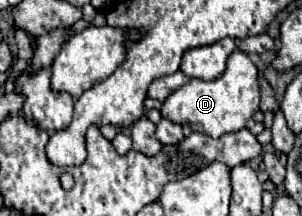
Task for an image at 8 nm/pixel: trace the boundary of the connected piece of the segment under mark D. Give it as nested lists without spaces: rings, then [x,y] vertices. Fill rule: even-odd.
[[[233,51],[227,59],[227,69],[221,79],[201,81],[191,79],[181,89],[173,91],[161,107],[161,115],[173,123],[187,123],[193,131],[205,133],[209,137],[221,137],[225,133],[239,131],[247,125],[253,113],[259,109],[259,87],[257,87],[257,67],[243,51]]]

